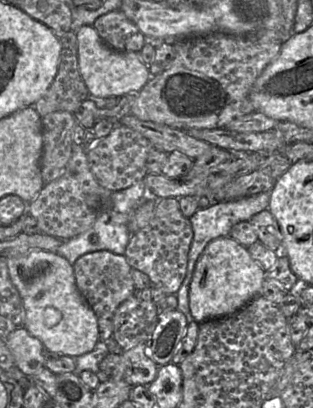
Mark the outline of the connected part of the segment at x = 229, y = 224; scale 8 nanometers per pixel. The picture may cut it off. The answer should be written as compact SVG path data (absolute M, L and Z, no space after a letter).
M265 191L252 196L227 200L212 204L207 208L199 208L196 213L189 218L193 228L193 241L189 251L188 267L186 277L182 283L181 288L177 292L178 310L181 311L187 318L189 323L195 322L190 311L189 306L189 291L190 285L195 271L196 263L202 254L207 244L219 237L230 236L232 227L241 221L250 221L250 219L269 207L271 191Z

